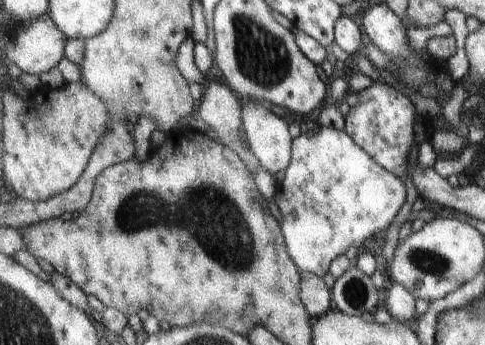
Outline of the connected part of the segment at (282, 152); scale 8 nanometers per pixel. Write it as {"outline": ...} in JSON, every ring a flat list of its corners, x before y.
{"outline":[[249,99,243,103,243,128,250,149,270,173,285,171,293,157,293,141,284,119]]}

